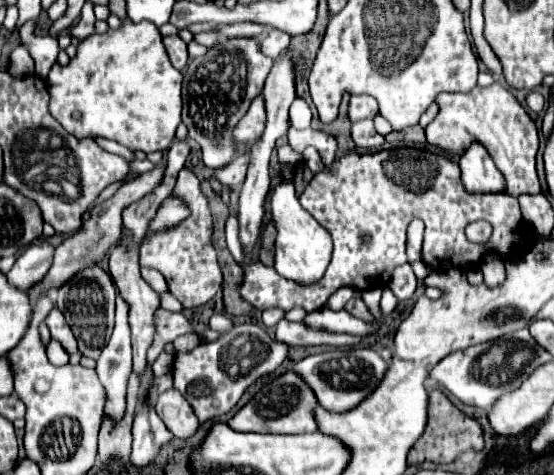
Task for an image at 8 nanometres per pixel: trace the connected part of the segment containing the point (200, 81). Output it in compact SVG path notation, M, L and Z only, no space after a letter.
M224 38L206 56L188 64L188 76L192 74L192 78L182 84L182 122L188 126L188 136L202 146L202 162L208 168L224 168L234 160L236 140L232 130L248 112L250 102L262 92L272 64L272 58L260 54L254 38Z

